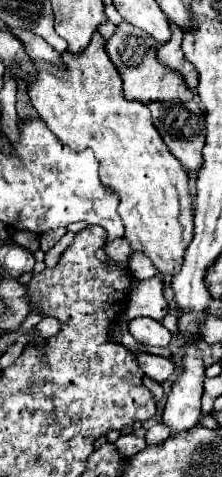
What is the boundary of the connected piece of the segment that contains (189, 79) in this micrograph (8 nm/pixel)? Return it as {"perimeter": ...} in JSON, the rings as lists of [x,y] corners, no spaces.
{"perimeter":[[[170,24],[172,31],[171,40],[159,48],[157,52],[157,60],[171,68],[173,72],[181,72],[183,80],[187,82],[187,88],[197,88],[197,72],[193,68],[193,64],[183,56],[183,50],[181,48],[183,41],[183,31],[175,24]]]}

